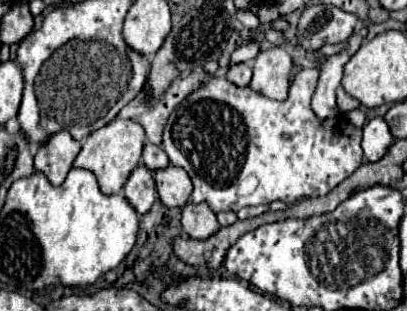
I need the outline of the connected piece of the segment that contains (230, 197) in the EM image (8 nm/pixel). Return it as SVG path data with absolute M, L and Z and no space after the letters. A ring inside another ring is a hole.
M302 68L290 84L288 98L278 102L254 92L250 86L236 86L228 78L210 76L198 90L194 90L172 110L164 126L162 148L168 154L170 164L182 166L188 172L194 184L194 204L208 202L214 212L238 212L244 206L270 204L274 200L294 204L306 196L328 194L334 186L360 168L364 162L360 148L362 128L356 128L344 116L322 120L312 112L310 98L316 88L316 78L316 68Z

